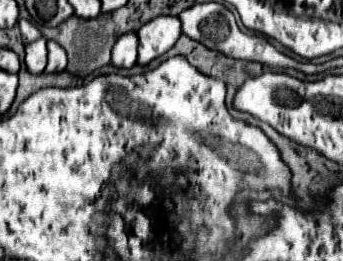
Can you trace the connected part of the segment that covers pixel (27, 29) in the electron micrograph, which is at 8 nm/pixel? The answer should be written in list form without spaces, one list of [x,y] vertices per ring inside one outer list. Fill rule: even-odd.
[[[18,19],[18,27],[20,27],[20,33],[22,33],[22,41],[24,41],[24,45],[28,45],[28,43],[32,43],[32,41],[36,41],[36,39],[40,37],[38,27],[32,25],[32,23],[26,21],[26,19]]]

